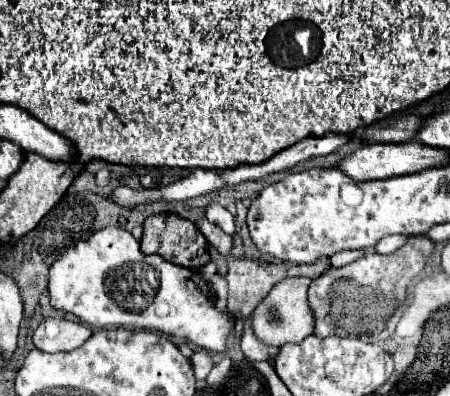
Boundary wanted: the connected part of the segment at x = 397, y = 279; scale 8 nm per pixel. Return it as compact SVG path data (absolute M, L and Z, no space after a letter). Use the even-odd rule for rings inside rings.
M417 236L399 247L395 253L379 255L375 251L367 251L365 257L345 267L327 269L309 287L309 303L315 315L315 335L359 337L359 333L375 335L383 331L393 311L405 303L405 289L409 281L413 281L423 271L433 252L433 242Z

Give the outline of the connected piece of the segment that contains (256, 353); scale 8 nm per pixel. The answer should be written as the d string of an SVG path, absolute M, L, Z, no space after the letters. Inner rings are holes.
M245 319L245 331L243 331L243 339L241 339L241 351L243 351L243 355L250 362L260 362L263 359L269 359L271 355L275 357L277 355L277 347L267 347L267 345L263 345L253 333L251 333L251 327L249 327L249 323L247 323L247 319Z

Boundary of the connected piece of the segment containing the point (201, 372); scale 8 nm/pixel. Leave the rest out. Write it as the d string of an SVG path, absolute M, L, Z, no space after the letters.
M197 349L193 355L191 355L191 365L193 365L193 371L195 371L195 377L197 379L205 379L209 375L209 371L213 369L213 359L207 351L203 349Z

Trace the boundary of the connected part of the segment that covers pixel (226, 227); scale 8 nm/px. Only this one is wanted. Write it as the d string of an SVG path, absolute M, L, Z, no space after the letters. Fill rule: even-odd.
M211 203L211 205L207 205L207 207L205 207L205 217L207 217L211 223L219 225L225 233L229 233L229 235L235 233L233 215L231 215L225 207L221 207L219 203Z

